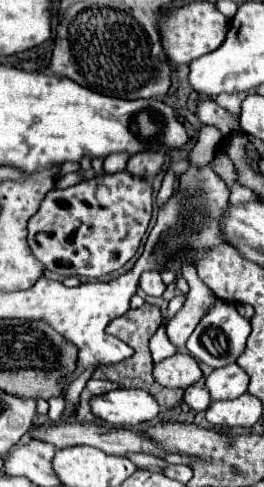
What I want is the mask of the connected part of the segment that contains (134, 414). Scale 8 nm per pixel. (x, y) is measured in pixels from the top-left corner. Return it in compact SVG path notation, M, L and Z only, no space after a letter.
M114 389L92 399L92 413L112 425L138 425L158 415L156 399L144 389Z

